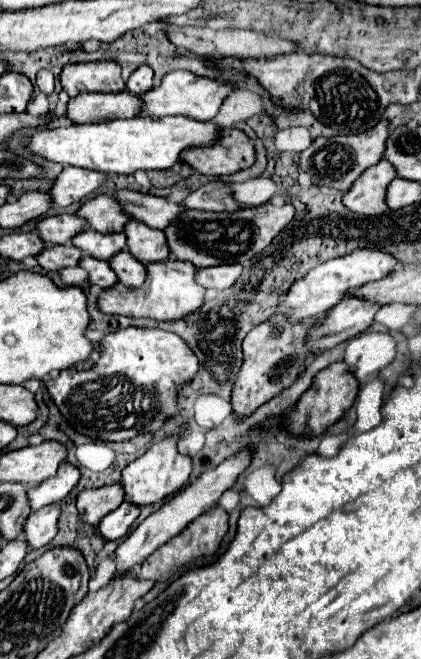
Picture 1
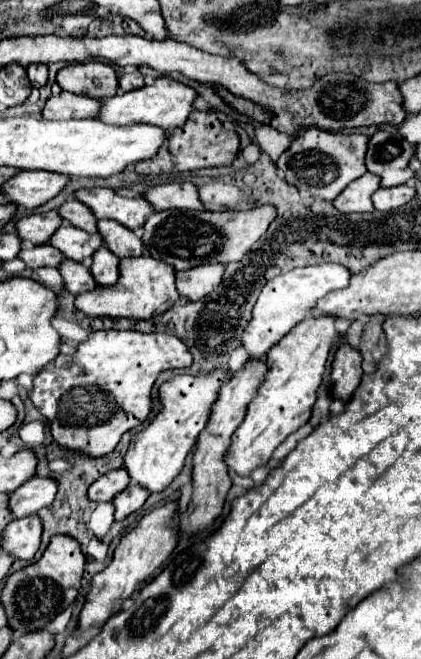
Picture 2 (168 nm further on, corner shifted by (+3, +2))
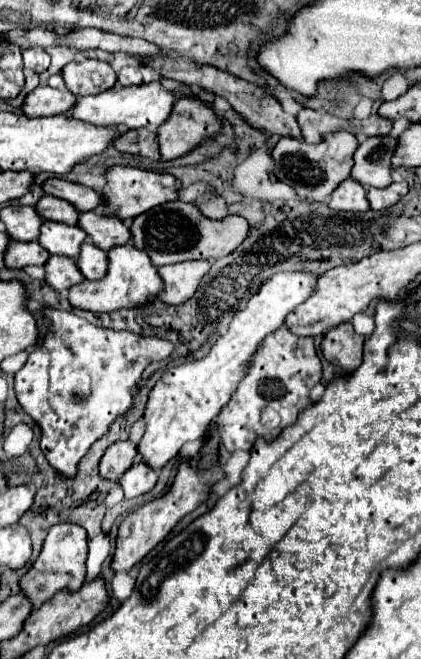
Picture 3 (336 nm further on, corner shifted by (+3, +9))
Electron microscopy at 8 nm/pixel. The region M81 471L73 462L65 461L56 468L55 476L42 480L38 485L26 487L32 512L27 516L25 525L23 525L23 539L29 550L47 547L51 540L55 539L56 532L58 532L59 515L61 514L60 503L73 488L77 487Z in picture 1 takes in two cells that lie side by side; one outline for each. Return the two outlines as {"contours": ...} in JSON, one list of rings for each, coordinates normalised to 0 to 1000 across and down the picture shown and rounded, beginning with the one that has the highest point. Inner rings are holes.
{"contours":[[[[154,700],[133,710],[131,722],[100,728],[90,736],[67,736],[62,747],[74,775],[145,763],[183,739],[192,715],[173,701]]],[[[143,763],[114,765],[71,777],[55,797],[55,818],[69,835],[112,830],[131,818],[143,780]]]]}

